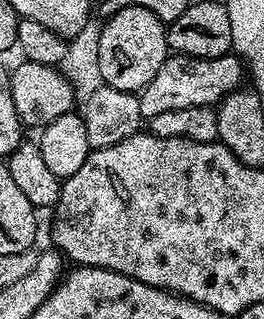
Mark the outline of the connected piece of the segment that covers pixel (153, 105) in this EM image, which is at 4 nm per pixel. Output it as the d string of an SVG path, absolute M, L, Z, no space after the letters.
M233 53L210 59L170 54L163 65L159 65L159 73L155 73L155 77L151 77L151 81L147 81L145 88L137 95L141 118L147 121L158 113L168 113L171 109L216 108L221 100L242 86L241 78L246 78L246 75L242 60Z

